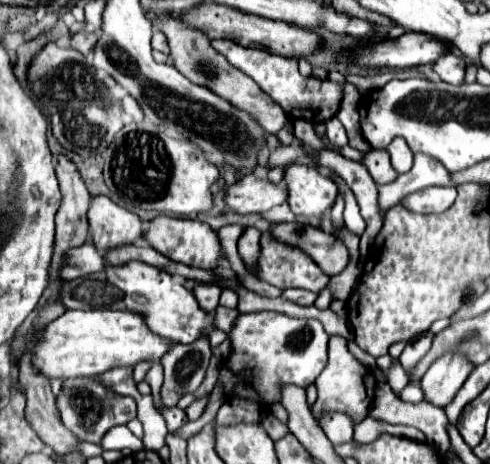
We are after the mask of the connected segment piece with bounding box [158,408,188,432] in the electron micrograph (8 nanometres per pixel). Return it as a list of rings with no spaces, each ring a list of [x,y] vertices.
[[[158,408],[158,410],[162,412],[162,416],[164,416],[164,420],[166,420],[168,428],[170,428],[170,432],[176,432],[184,422],[188,422],[184,410],[178,410],[178,408],[170,408],[170,410],[162,410],[162,408]]]

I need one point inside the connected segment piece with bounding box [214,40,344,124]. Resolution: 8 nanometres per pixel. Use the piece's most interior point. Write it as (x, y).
(312, 99)

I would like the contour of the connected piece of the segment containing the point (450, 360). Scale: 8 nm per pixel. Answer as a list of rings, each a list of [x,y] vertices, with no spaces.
[[[448,352],[440,356],[420,380],[426,400],[434,406],[444,408],[460,390],[460,386],[464,384],[464,380],[472,370],[474,370],[474,362],[462,352],[458,354]]]

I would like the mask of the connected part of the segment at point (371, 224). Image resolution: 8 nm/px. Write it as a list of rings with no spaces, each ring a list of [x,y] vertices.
[[[323,149],[316,162],[321,168],[328,168],[338,174],[354,192],[360,214],[367,225],[359,244],[360,257],[357,266],[362,270],[374,239],[383,226],[384,215],[379,213],[378,208],[378,186],[360,162],[346,159],[334,151]]]

